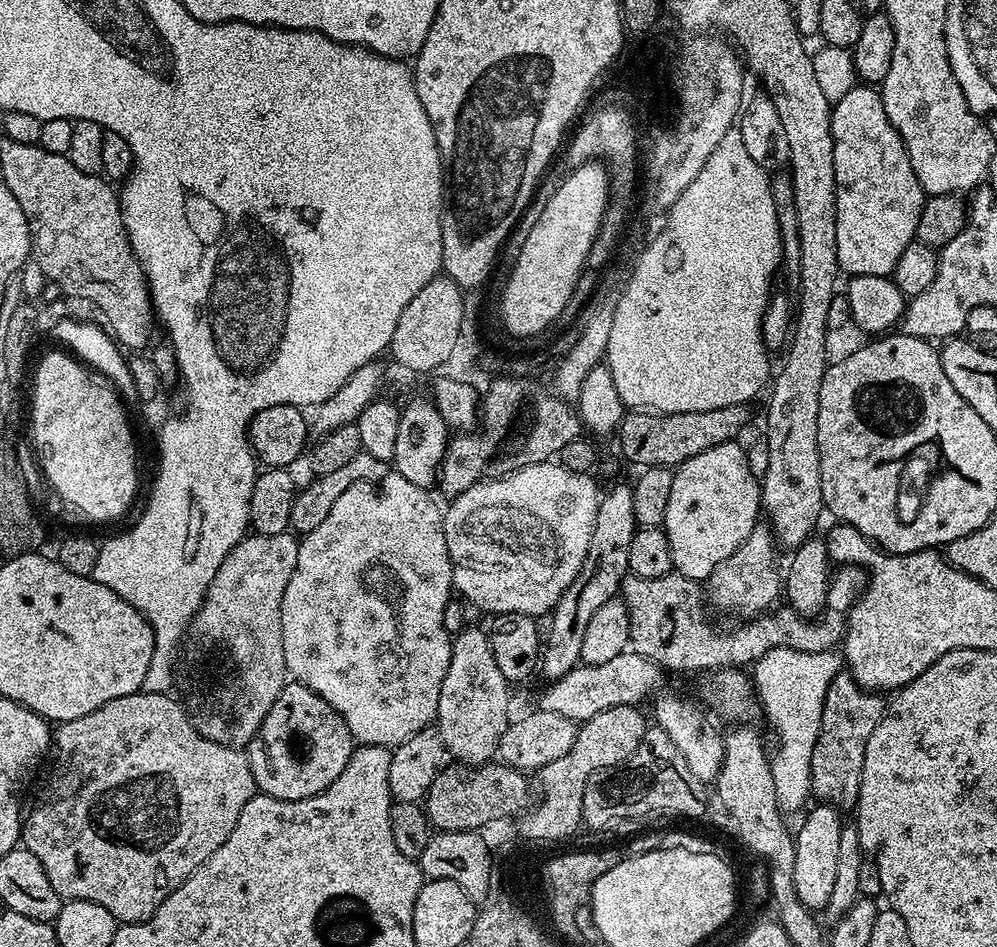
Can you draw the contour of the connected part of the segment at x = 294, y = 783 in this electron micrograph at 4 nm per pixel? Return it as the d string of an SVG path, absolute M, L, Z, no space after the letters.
M285 683L282 694L266 714L256 736L246 746L250 770L257 789L279 800L301 800L324 792L346 770L354 751L354 741L346 722L305 684Z

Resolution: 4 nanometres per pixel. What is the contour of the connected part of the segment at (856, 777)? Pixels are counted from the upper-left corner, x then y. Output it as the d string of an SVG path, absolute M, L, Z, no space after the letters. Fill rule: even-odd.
M841 670L832 679L826 690L826 698L822 706L822 722L818 730L818 738L814 742L814 754L810 758L811 795L817 796L815 798L817 801L830 804L837 810L855 809L856 799L862 786L862 762L866 762L866 742L870 742L870 734L874 734L874 726L878 726L878 722L882 722L885 707L885 697L861 688L860 683L852 677L851 672Z

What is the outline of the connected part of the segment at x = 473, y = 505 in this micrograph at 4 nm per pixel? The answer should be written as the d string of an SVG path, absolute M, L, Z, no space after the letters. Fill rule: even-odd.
M545 462L543 464L531 464L525 468L520 468L516 472L499 480L482 480L480 483L470 486L462 494L451 497L449 508L443 509L444 537L448 553L452 559L452 587L469 605L481 608L484 612L492 612L496 616L501 616L507 612L522 614L533 618L547 617L552 609L566 594L570 582L578 578L578 570L582 570L582 562L586 558L586 550L590 550L590 534L594 534L594 522L598 514L600 505L601 489L596 489L596 484L591 480L588 472L575 472L566 469L560 462Z

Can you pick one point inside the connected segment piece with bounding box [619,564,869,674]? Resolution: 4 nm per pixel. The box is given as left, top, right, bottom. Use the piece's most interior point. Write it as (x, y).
(669, 626)

